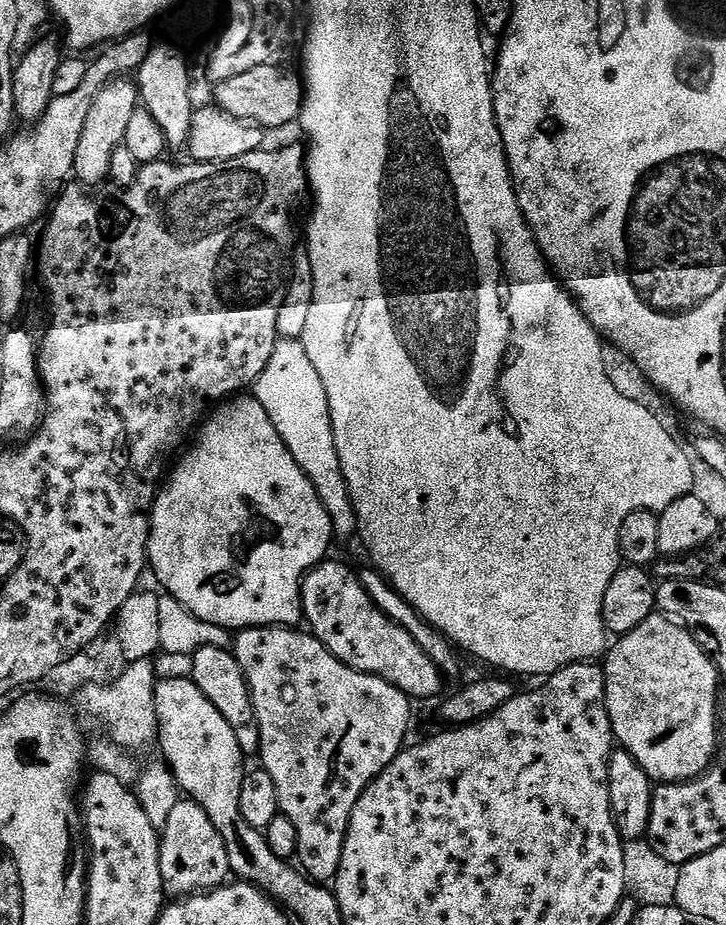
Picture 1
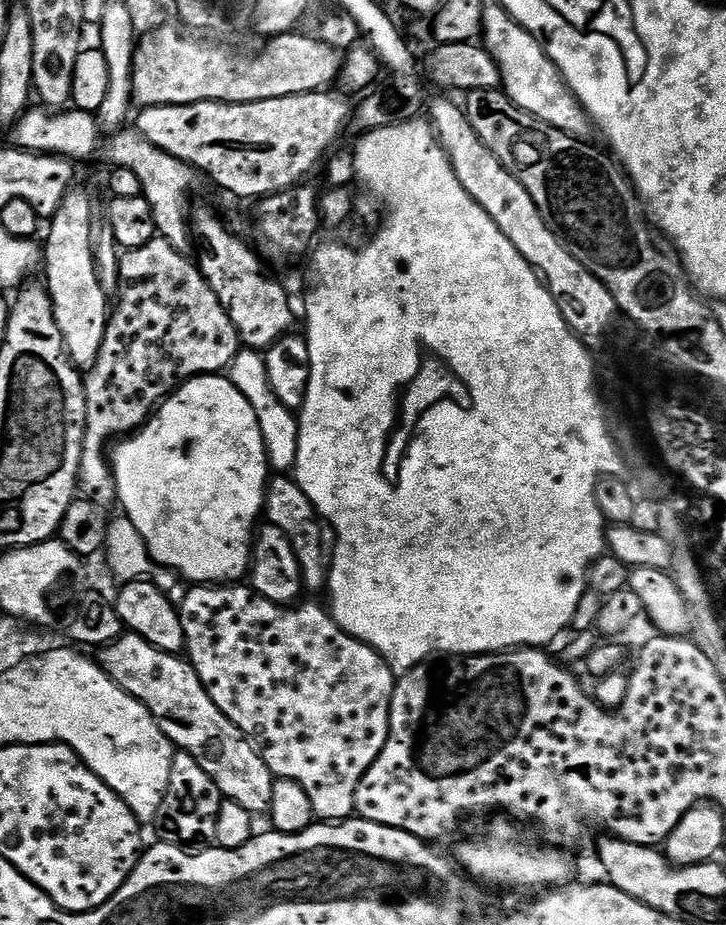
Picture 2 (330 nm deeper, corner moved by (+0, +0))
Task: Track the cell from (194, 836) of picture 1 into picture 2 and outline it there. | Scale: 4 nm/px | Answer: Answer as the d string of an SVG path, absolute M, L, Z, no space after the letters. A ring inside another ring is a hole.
M177 751L170 766L170 786L166 786L162 806L158 806L154 821L154 829L160 835L157 837L165 844L185 850L203 850L215 845L214 826L218 824L221 803L220 791L214 786L210 774L206 774L190 754Z

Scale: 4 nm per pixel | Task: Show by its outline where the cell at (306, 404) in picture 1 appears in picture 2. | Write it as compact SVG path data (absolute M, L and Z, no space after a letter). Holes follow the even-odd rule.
M247 346L241 347L240 353L228 365L226 375L234 382L234 386L238 386L238 390L242 390L246 402L254 406L254 414L258 414L258 426L262 430L269 469L276 474L291 473L296 467L300 422L297 413L291 408L282 406L282 402L278 402L278 394L270 390L270 378L266 374L263 355Z

